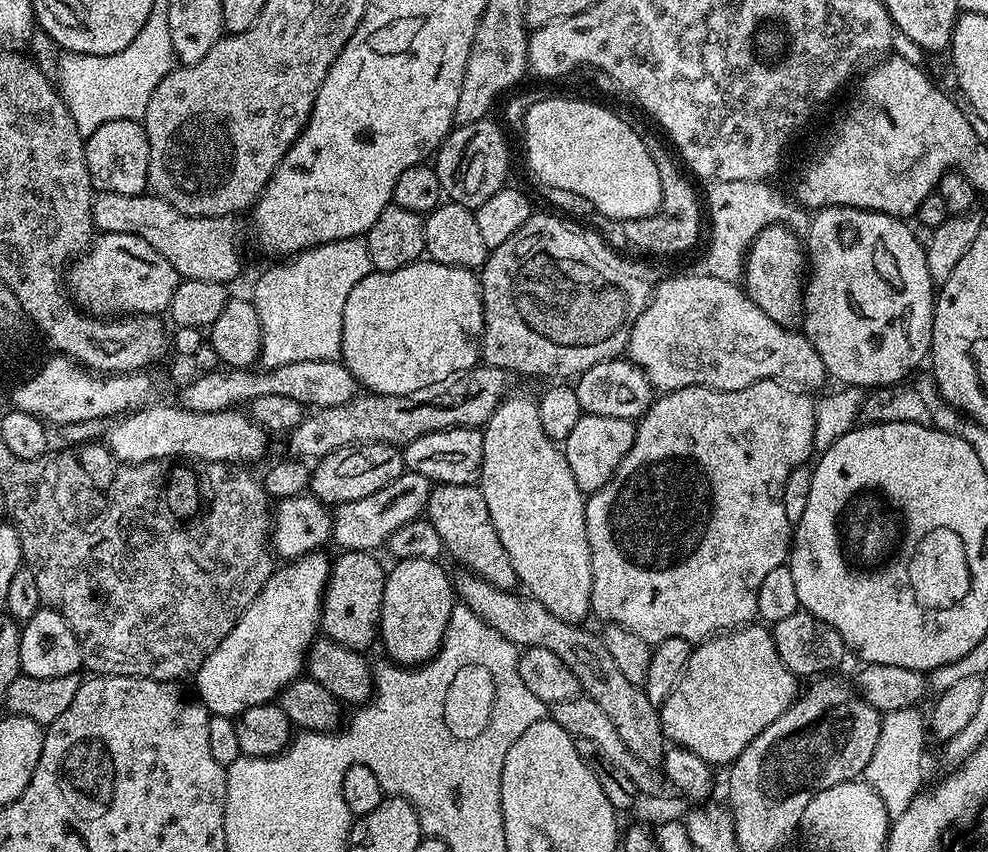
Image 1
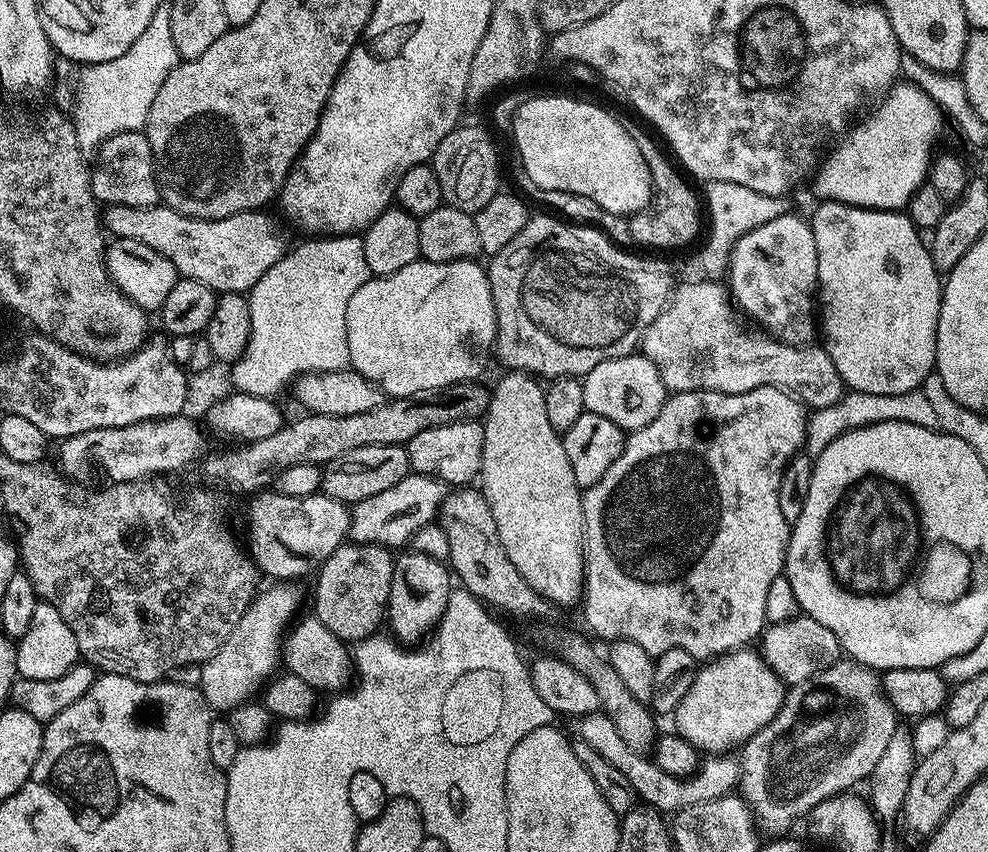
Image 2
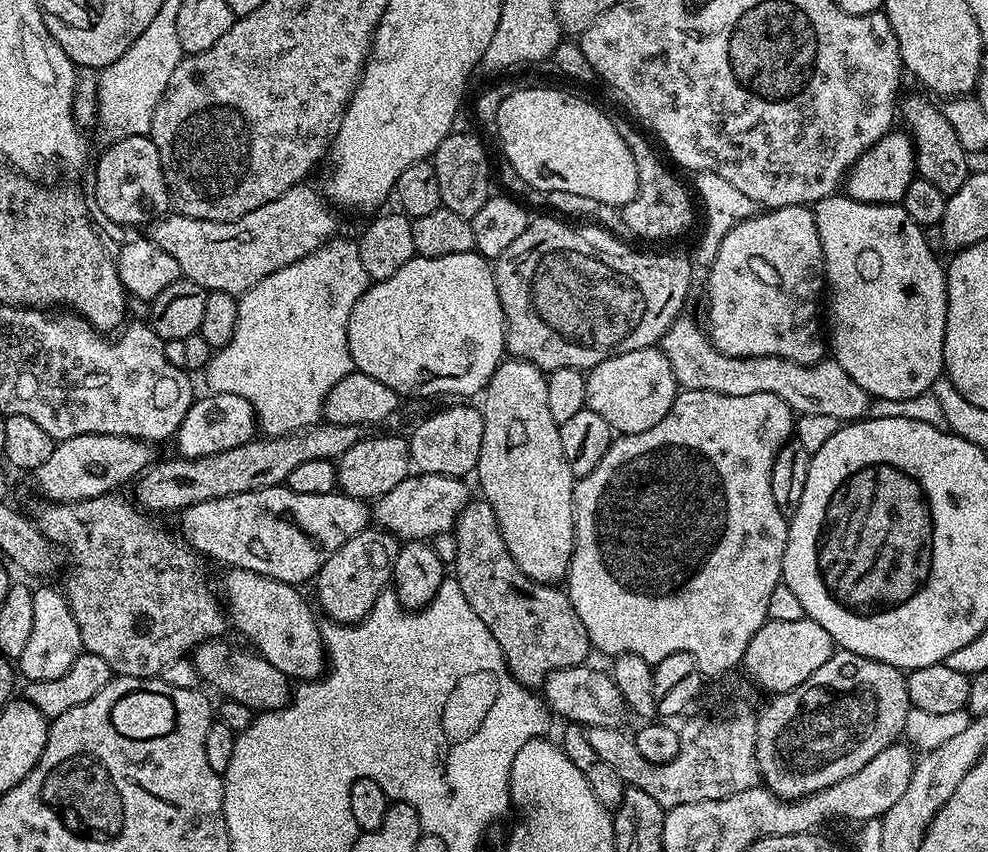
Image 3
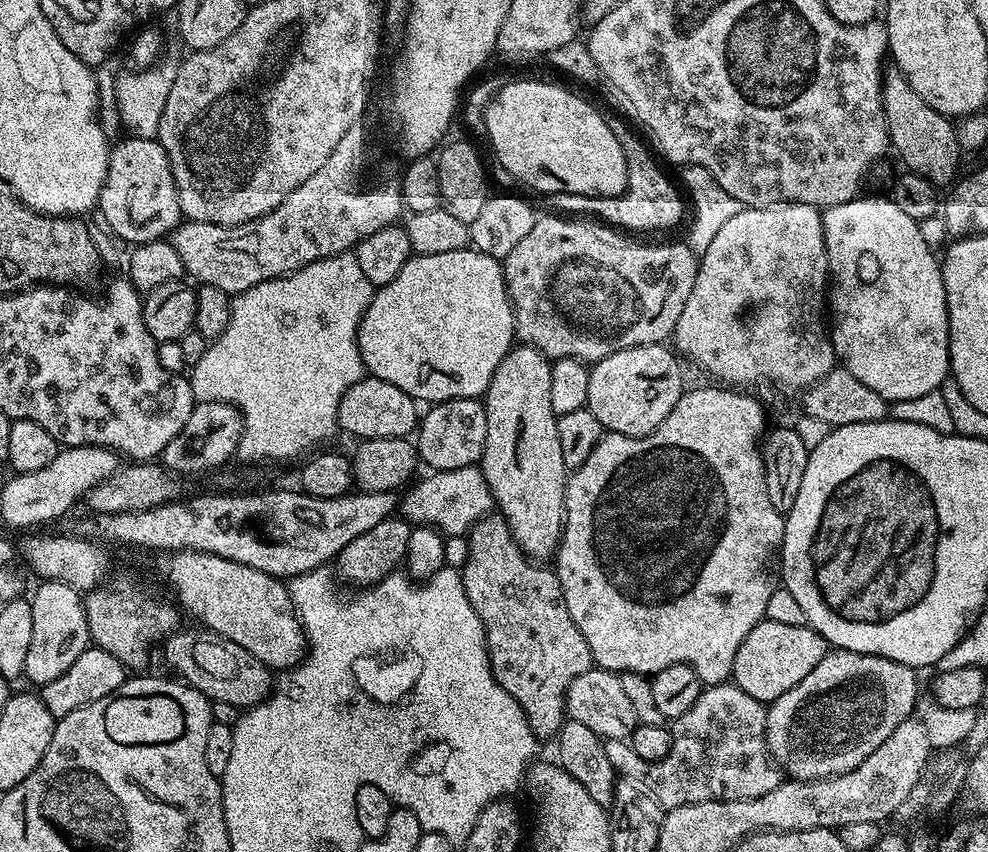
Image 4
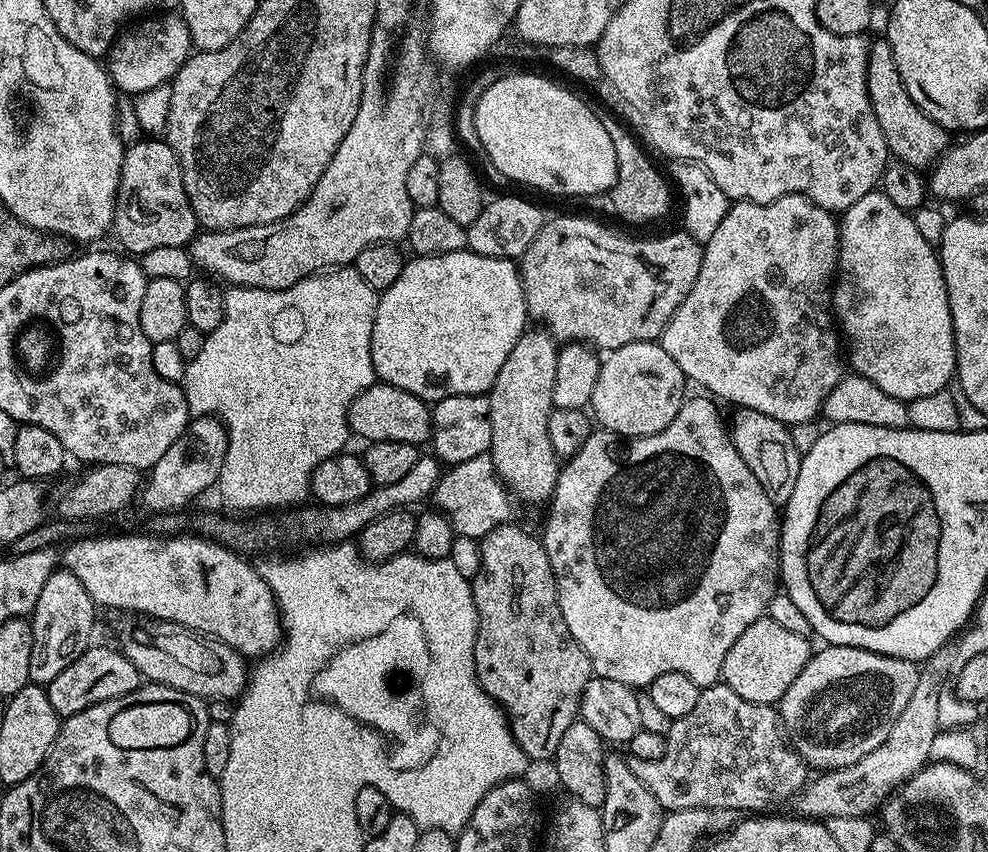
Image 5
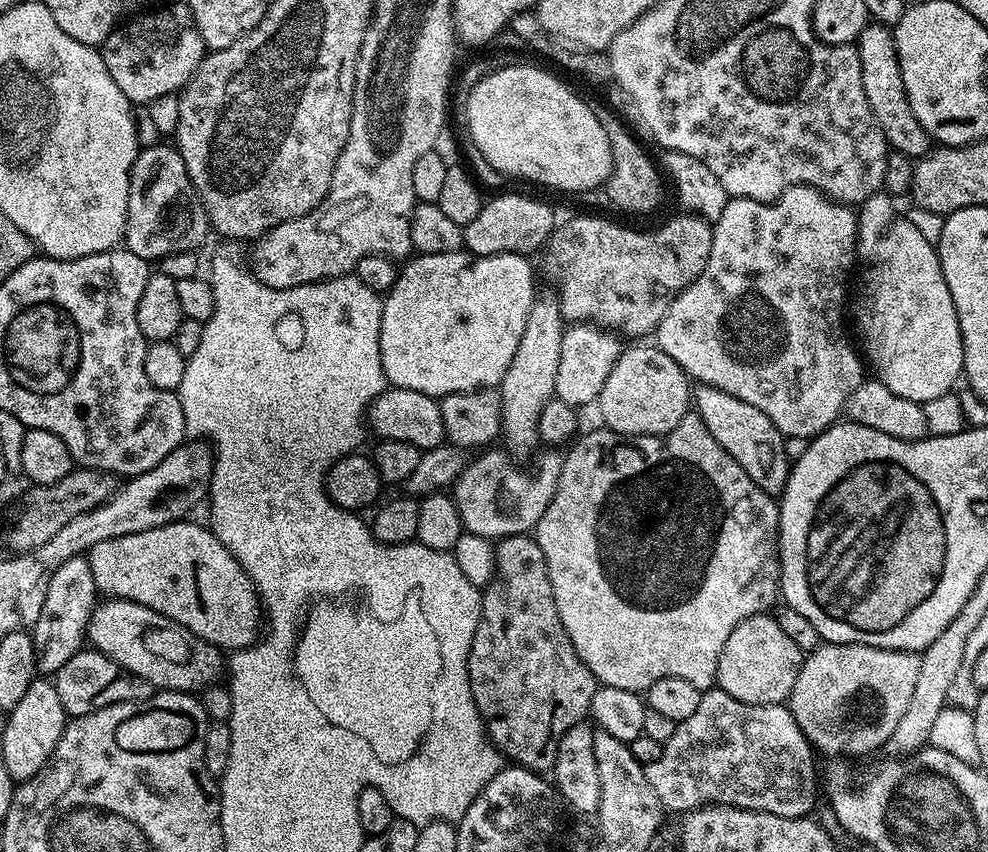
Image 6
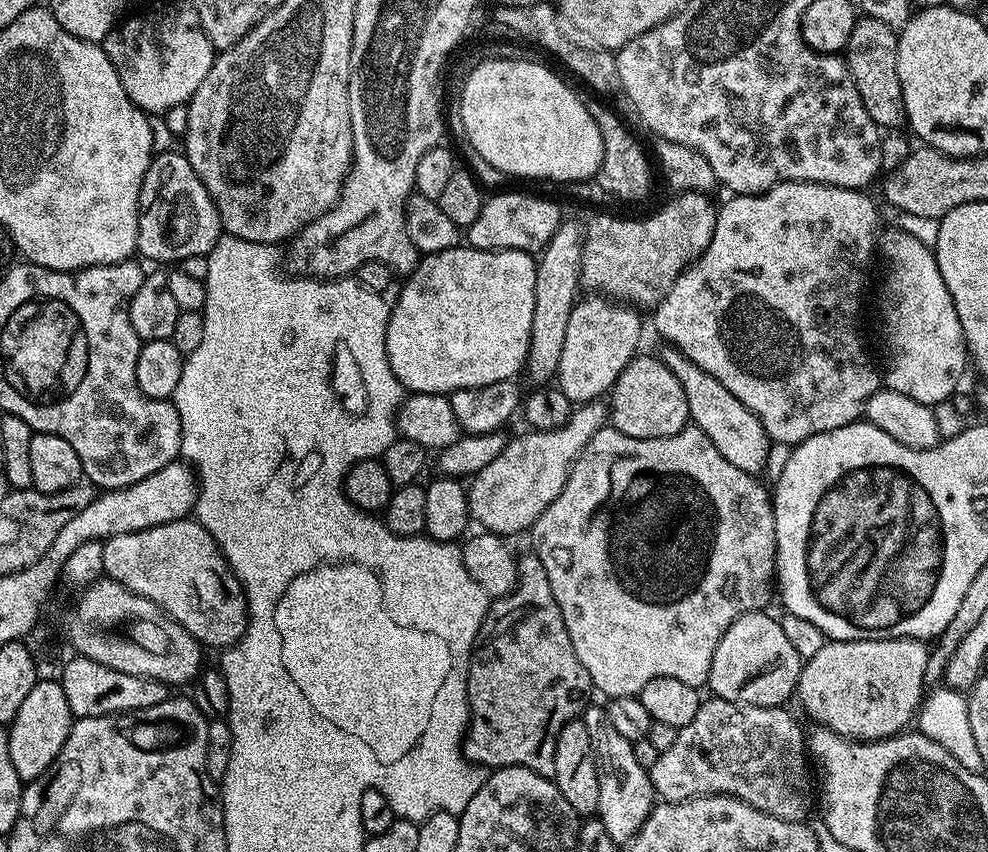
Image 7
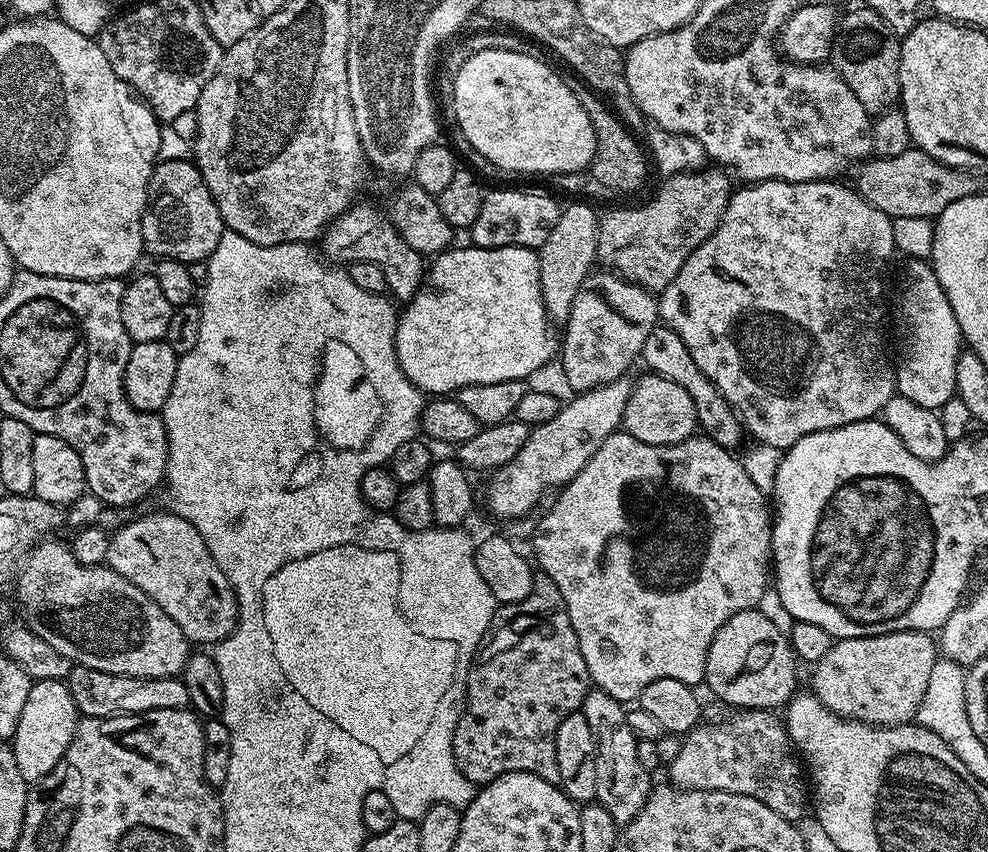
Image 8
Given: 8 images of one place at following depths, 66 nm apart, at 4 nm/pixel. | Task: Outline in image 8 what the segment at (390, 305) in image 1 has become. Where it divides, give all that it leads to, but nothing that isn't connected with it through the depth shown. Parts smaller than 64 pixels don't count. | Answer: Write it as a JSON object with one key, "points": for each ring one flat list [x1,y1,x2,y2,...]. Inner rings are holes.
{"points":[[522,246,501,248,449,247,430,264,430,284,421,287,414,298,403,305,396,322,398,362,425,394,455,394,461,388,490,382,526,380,531,371,557,355,558,336,551,332,542,302,540,258,533,249]]}

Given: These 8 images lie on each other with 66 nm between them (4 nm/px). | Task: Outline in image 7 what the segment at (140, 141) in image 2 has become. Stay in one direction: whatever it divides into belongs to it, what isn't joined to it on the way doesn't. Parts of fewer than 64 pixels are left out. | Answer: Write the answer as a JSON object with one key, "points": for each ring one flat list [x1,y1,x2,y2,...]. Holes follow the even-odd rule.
{"points":[[180,150,157,151,142,178,136,252,148,260,161,260,171,265,186,258,207,256,221,235,218,210,206,186,202,186,202,178,194,174,194,166,190,166,188,157]]}

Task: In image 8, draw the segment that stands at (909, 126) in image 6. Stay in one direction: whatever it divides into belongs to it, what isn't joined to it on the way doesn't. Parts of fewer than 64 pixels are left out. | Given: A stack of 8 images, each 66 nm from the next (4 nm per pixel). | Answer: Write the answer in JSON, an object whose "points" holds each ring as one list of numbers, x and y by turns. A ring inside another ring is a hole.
{"points":[[860,6,853,12,839,17,836,41,832,44,831,67,844,79,846,86,854,90,858,102,868,115,875,118,887,108,893,107,900,98,900,41,867,6]]}

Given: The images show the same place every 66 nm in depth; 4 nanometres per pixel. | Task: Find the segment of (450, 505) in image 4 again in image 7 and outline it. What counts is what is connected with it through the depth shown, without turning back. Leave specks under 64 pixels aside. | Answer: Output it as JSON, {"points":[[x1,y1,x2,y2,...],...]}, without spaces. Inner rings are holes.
{"points":[[600,402,579,405,563,426,549,432,524,430,521,436,512,436,498,458,487,463,479,473,471,477,467,485,469,517,475,523,477,520,483,531,495,532,505,538,512,538,515,532,527,533,532,523,542,514,542,510,546,510,546,506,550,506,550,502,554,502,554,498,562,494,562,486,566,486,566,478,570,474,572,464,580,456,586,442,590,442,590,438,594,438,594,434,598,434,598,430,605,427,610,412,602,405]]}

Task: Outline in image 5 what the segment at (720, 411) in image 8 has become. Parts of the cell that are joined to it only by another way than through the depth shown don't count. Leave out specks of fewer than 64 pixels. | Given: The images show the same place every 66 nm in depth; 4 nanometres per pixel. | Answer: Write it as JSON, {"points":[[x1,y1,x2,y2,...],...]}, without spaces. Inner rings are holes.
{"points":[[736,408,730,416,730,439,738,450,742,462,750,466,754,478,758,478,758,486,766,490,766,498,777,506,790,502,790,494,794,494,794,486,798,483,798,470,802,453,791,437,792,429,787,424,778,422,758,410]]}

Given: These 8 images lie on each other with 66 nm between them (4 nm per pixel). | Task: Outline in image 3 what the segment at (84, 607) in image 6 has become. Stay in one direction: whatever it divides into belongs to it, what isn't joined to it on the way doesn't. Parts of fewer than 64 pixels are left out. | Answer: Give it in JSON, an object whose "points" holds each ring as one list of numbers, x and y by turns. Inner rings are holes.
{"points":[[36,588,34,598,34,627,30,639,18,661,18,672,25,681,42,678,62,678,70,666,74,666,74,658,82,651,82,638,78,634,78,622,74,622,68,599,63,591,56,588]]}

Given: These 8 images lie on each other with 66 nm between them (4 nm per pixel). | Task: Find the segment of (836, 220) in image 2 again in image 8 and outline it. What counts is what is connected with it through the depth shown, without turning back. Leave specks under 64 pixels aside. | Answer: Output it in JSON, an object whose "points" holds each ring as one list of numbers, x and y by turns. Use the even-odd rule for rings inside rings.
{"points":[[909,259,908,277,904,280,904,293,900,296,900,312,904,315,904,328,908,337,904,340,904,353,894,364,897,393,910,402,918,402,918,406,940,410,948,399,956,396,956,366,962,351,962,337,958,318,954,318,954,310,950,310,950,298,946,298,946,290,942,290,942,282,934,274,931,263]]}

